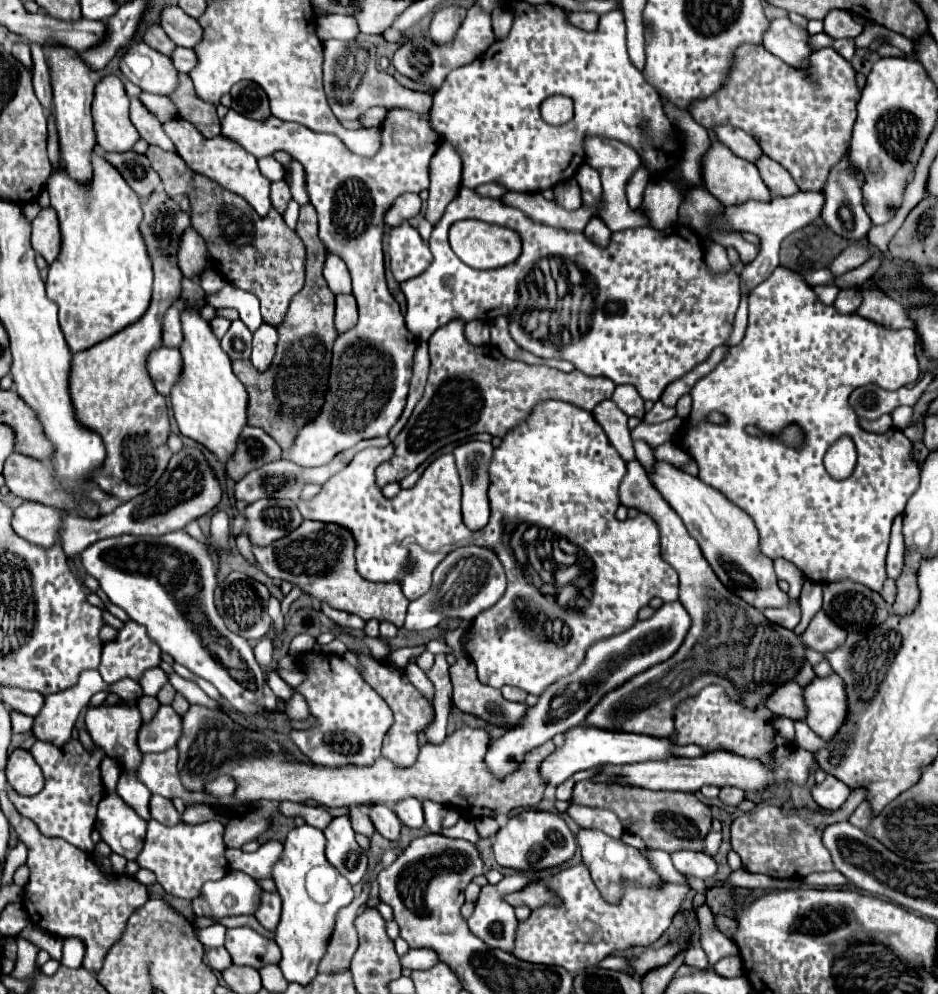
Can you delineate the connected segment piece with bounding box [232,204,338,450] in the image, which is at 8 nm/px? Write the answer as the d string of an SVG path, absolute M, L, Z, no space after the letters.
M306 204L300 208L300 220L296 226L296 234L302 238L302 242L306 246L306 284L304 284L302 292L298 292L292 298L290 308L288 308L282 324L276 326L280 340L278 340L274 362L270 364L270 368L266 372L258 372L248 360L234 360L232 362L234 374L238 376L238 380L248 390L248 426L260 424L260 428L266 434L270 434L280 444L282 450L290 448L290 444L294 440L294 432L302 424L306 424L306 420L310 420L308 416L314 416L314 412L318 412L318 408L322 408L326 380L328 380L328 372L330 372L332 344L338 336L338 332L334 328L334 294L330 292L330 288L322 276L322 266L326 260L326 248L324 248L322 240L318 238L318 220L316 220L316 210L312 204Z

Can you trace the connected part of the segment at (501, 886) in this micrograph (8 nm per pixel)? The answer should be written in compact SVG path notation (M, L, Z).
M512 874L512 876L506 876L502 882L498 884L488 884L482 888L480 892L480 898L478 898L478 906L476 910L472 912L472 916L468 918L468 926L472 930L472 934L476 934L480 940L484 940L488 946L492 948L500 948L500 950L506 950L510 952L510 948L514 946L514 932L516 932L516 926L518 926L518 920L514 916L514 908L510 904L506 904L502 900L504 894L510 894L510 892L518 892L518 890L524 890L528 884L532 884L536 878L534 876L522 876L522 874Z

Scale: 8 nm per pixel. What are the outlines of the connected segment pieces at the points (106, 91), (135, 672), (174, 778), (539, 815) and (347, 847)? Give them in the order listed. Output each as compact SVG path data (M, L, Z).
M104 76L94 88L92 118L98 146L106 152L128 152L138 140L136 128L128 118L130 100L118 76Z
M132 620L118 632L118 640L104 644L100 676L106 684L114 684L122 678L140 680L140 676L160 664L160 648L150 640L146 630Z
M176 746L158 754L144 754L136 770L136 778L152 794L160 794L168 800L182 798L186 792L178 774L178 748Z
M524 810L512 816L494 836L494 856L500 866L514 870L542 870L558 866L572 858L576 850L576 840L570 828L566 826L560 814L540 812L540 810Z
M348 816L334 818L324 830L328 862L350 882L358 884L366 876L366 854L356 844Z

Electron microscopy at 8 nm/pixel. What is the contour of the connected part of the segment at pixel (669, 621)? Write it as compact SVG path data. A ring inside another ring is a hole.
M668 602L668 604L662 604L652 618L648 620L642 620L642 622L636 622L630 630L618 634L618 636L612 636L612 638L606 638L606 640L598 640L594 642L588 650L586 650L586 656L582 660L582 664L570 674L570 676L564 676L562 680L556 680L554 684L550 684L546 688L546 692L540 694L536 706L530 706L524 714L524 718L520 720L520 724L512 730L508 730L502 738L494 740L494 744L490 746L488 750L488 756L486 756L486 764L490 768L490 772L496 772L496 776L506 776L510 772L514 772L514 768L518 768L518 764L522 762L522 756L530 750L530 748L536 748L538 744L544 744L546 740L552 740L556 734L562 734L566 732L568 728L572 726L578 726L586 720L588 712L608 694L612 692L614 688L626 684L630 678L634 678L636 674L660 664L660 662L666 662L670 656L676 654L676 650L682 646L684 638L686 638L686 632L690 628L690 616L684 612L682 604L680 602Z

